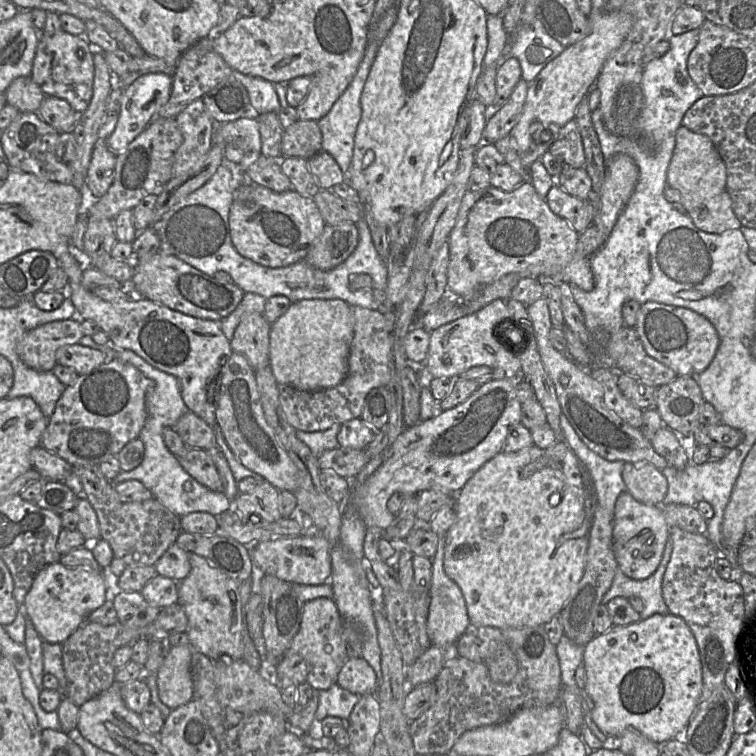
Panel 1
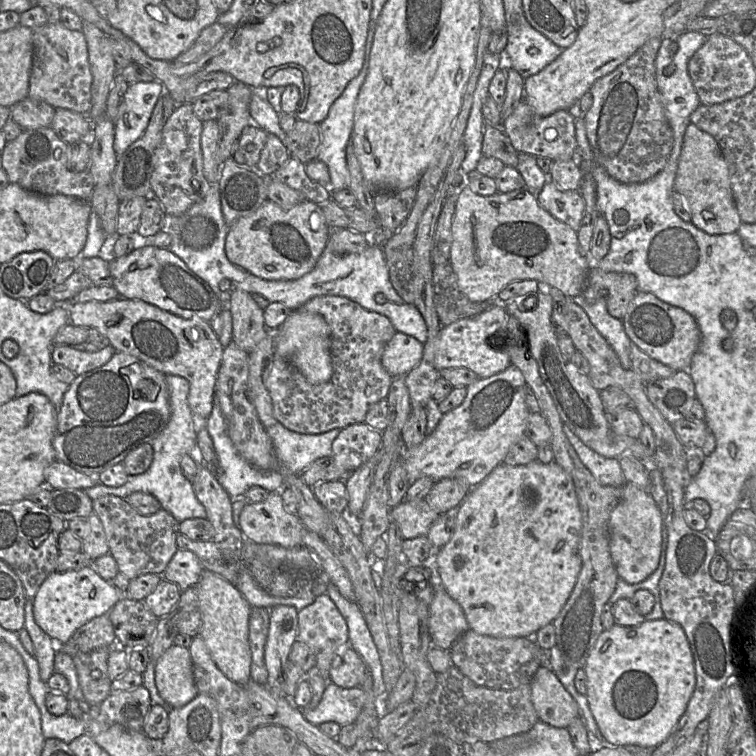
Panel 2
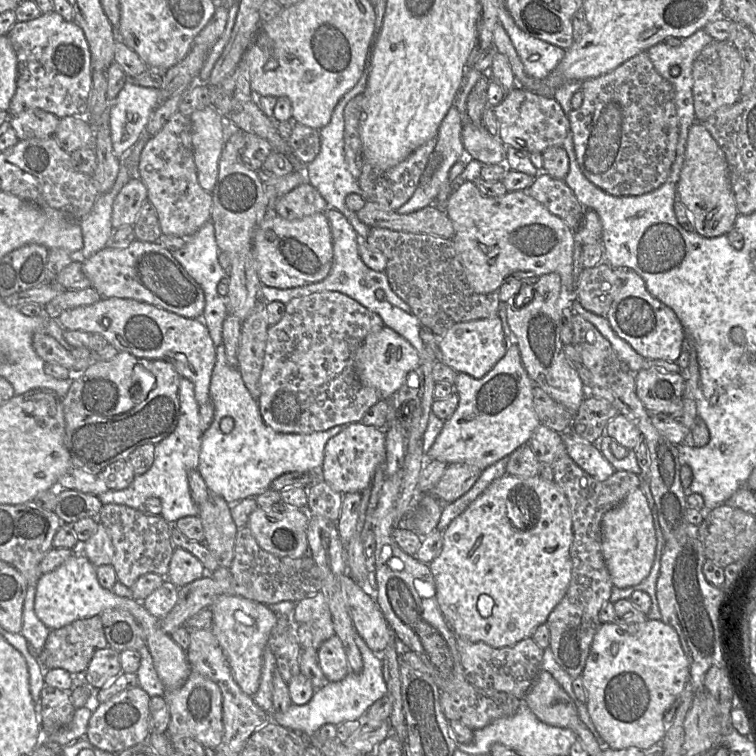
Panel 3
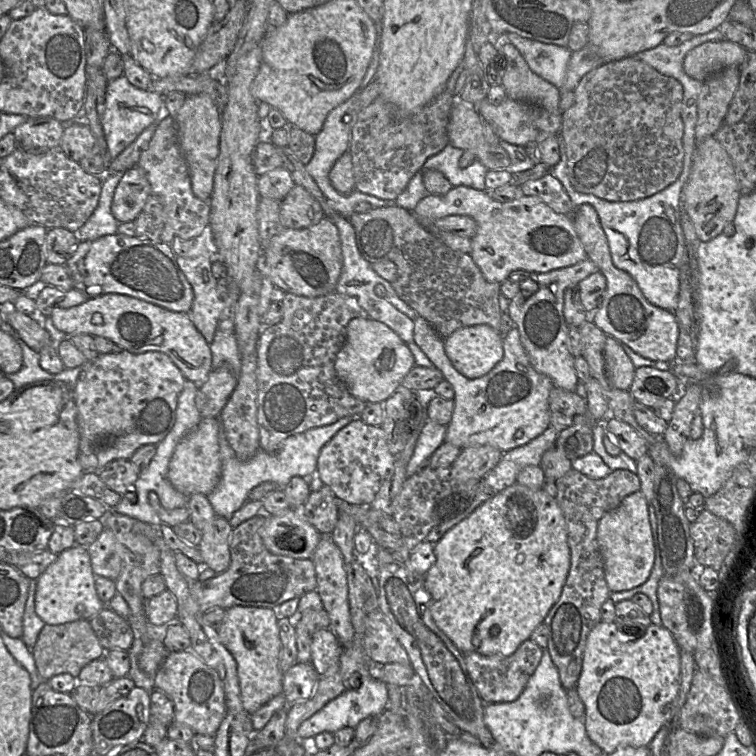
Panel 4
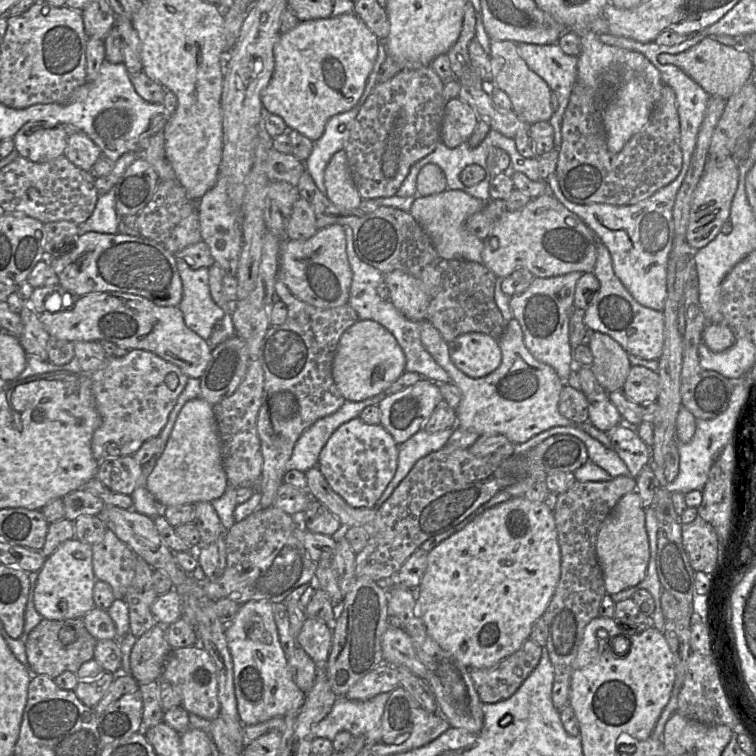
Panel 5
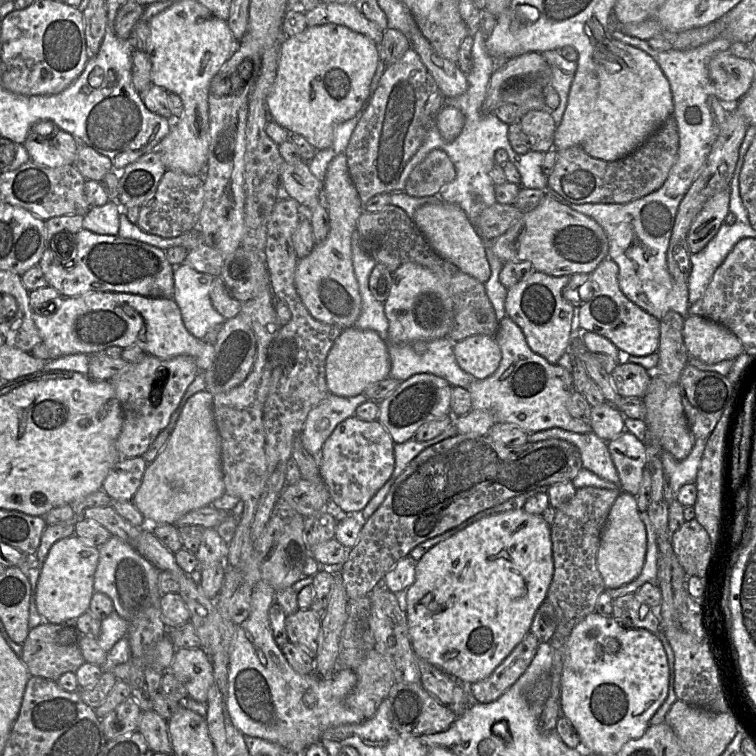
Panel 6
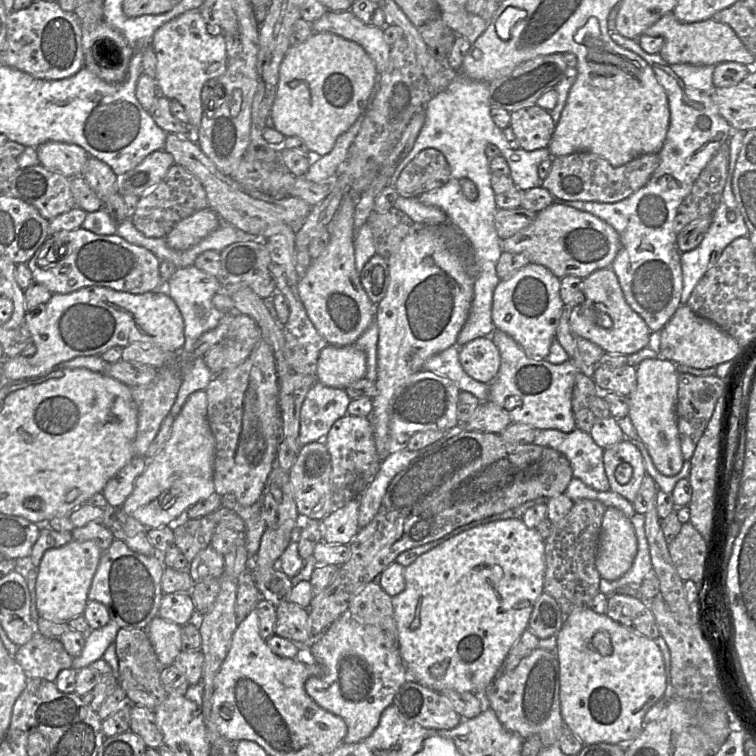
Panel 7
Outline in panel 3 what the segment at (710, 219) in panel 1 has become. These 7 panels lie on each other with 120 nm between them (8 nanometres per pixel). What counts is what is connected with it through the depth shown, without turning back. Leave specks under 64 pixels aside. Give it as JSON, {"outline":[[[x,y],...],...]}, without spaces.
{"outline":[[[694,122],[688,132],[685,159],[677,185],[677,195],[692,216],[698,234],[713,238],[734,228],[738,211],[725,154],[702,123]]]}

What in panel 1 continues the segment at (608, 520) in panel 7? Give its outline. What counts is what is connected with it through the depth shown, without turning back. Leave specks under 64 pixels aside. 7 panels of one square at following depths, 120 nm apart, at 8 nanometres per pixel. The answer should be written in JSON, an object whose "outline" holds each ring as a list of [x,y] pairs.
{"outline":[[[628,491],[622,492],[613,513],[613,548],[618,568],[633,580],[644,580],[651,576],[661,562],[669,528],[662,506],[642,504]]]}

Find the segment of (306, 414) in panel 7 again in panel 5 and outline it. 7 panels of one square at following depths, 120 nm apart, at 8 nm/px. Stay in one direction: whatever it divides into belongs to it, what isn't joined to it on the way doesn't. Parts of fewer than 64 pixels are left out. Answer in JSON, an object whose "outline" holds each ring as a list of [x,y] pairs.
{"outline":[[[374,396],[359,402],[346,401],[333,414],[317,420],[295,443],[292,455],[285,465],[285,472],[288,470],[306,472],[312,467],[318,467],[320,452],[333,432],[351,419],[359,418],[367,406],[378,405],[382,398],[383,396]]]}

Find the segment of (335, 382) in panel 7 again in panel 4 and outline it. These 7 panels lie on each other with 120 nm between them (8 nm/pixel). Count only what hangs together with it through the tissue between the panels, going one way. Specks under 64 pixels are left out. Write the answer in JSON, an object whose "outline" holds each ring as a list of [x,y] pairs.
{"outline":[[[355,318],[347,326],[346,339],[336,355],[337,376],[351,395],[366,403],[384,403],[415,366],[414,356],[403,340],[387,325],[371,318]]]}

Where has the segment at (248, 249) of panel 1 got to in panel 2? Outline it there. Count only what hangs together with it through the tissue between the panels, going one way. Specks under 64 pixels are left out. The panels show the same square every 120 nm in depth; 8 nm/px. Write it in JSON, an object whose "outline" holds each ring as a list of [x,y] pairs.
{"outline":[[[266,200],[251,215],[228,227],[225,254],[235,266],[265,280],[296,280],[315,267],[326,248],[330,227],[322,207],[304,200],[289,210]]]}

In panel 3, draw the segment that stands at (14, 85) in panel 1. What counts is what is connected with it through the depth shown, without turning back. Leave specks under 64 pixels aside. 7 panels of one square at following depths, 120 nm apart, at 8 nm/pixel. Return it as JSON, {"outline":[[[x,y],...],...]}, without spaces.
{"outline":[[[29,109],[10,116],[11,127],[19,140],[54,137],[60,119],[52,113]]]}

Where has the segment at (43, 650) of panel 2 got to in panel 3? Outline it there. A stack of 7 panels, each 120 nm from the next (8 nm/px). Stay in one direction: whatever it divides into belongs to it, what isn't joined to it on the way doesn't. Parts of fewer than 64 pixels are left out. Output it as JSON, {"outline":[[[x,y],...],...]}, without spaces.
{"outline":[[[28,585],[23,606],[23,623],[21,634],[37,652],[43,650],[50,629],[45,626],[34,612],[36,585]]]}

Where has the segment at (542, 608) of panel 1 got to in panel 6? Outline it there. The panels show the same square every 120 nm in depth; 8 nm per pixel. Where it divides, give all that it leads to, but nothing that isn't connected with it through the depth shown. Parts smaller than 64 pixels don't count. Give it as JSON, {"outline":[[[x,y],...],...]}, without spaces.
{"outline":[[[523,508],[484,517],[448,539],[439,542],[418,560],[415,569],[415,580],[405,590],[405,612],[414,653],[450,676],[453,676],[457,681],[472,684],[486,678],[512,652],[517,644],[523,640],[526,634],[530,632],[534,615],[541,603],[547,598],[547,591],[551,584],[553,573],[554,560],[551,525],[545,521],[542,515],[527,513]]]}

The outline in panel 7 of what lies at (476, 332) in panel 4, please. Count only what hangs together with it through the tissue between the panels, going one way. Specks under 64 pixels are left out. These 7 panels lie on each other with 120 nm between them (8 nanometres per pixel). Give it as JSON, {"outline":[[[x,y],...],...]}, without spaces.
{"outline":[[[491,337],[476,338],[460,348],[459,361],[474,380],[491,383],[498,375],[501,356]]]}

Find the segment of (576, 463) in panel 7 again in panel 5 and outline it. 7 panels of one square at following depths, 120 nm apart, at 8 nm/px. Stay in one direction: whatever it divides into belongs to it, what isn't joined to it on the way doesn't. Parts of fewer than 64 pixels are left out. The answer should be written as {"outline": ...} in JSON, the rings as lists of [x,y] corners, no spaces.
{"outline":[[[579,426],[552,427],[533,436],[526,442],[515,444],[514,453],[526,452],[556,434],[570,434],[583,441],[587,448],[589,460],[607,471],[612,477],[630,476],[628,467],[613,448],[606,447]]]}

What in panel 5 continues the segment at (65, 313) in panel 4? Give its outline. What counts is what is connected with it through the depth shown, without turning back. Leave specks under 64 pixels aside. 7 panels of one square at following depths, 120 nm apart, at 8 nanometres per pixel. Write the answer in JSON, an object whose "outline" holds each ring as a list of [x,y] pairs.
{"outline":[[[92,292],[78,297],[69,309],[58,309],[61,300],[58,297],[46,301],[46,311],[39,315],[39,320],[51,337],[76,343],[79,341],[108,341],[119,348],[150,351],[162,359],[175,364],[189,378],[200,379],[211,359],[212,349],[207,340],[189,329],[183,313],[178,306],[158,306],[142,296],[122,292]]]}

